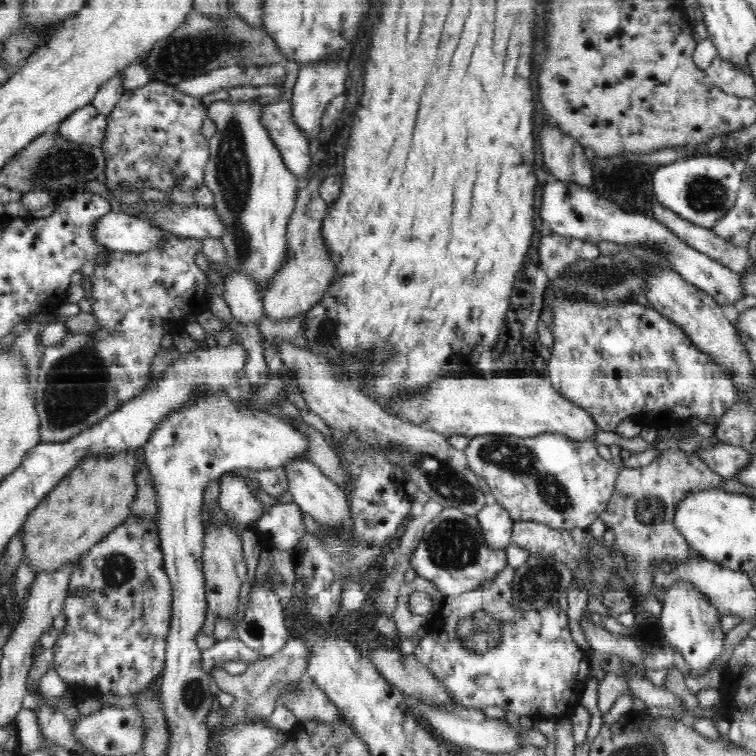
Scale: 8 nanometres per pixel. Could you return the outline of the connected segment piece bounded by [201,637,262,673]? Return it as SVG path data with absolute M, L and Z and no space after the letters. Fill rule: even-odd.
M228 637L225 640L216 640L210 648L206 646L201 651L201 657L203 669L210 673L216 669L218 664L224 664L224 662L237 660L247 665L250 662L260 660L262 656L258 651L246 646L241 640L230 640Z

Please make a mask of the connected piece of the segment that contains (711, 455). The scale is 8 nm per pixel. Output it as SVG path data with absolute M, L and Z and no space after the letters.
M728 443L702 446L698 448L696 455L723 478L738 477L740 470L744 470L752 462L753 456L745 447Z

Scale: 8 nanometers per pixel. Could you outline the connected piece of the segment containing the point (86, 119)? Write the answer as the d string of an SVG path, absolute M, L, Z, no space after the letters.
M82 106L69 114L55 130L64 140L87 146L101 146L106 134L107 117L96 112L95 106Z

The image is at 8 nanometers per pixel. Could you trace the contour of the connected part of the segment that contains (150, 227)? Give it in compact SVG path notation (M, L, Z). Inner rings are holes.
M110 212L95 222L93 238L112 251L138 252L162 245L164 230L142 218Z

